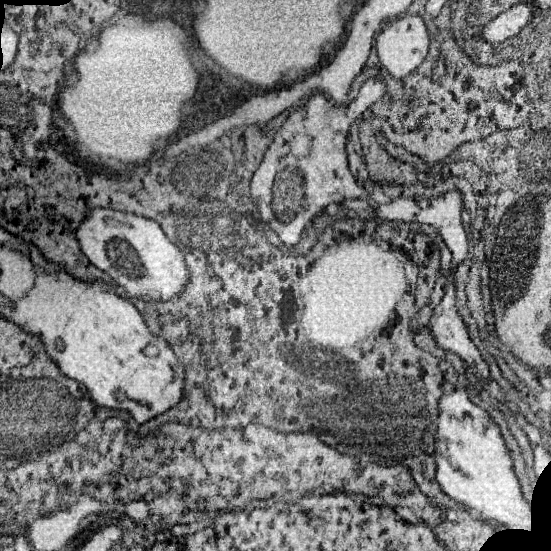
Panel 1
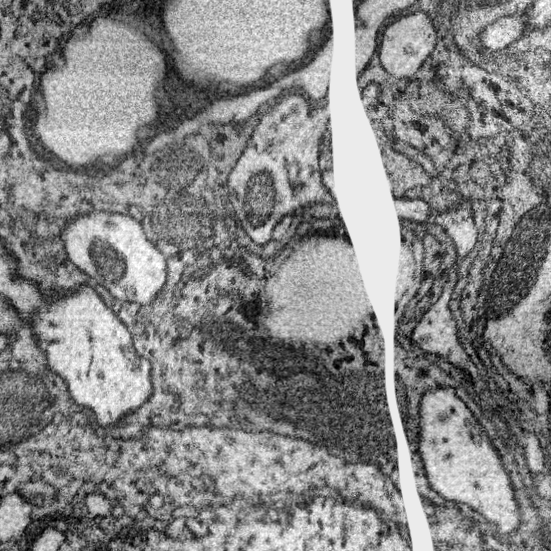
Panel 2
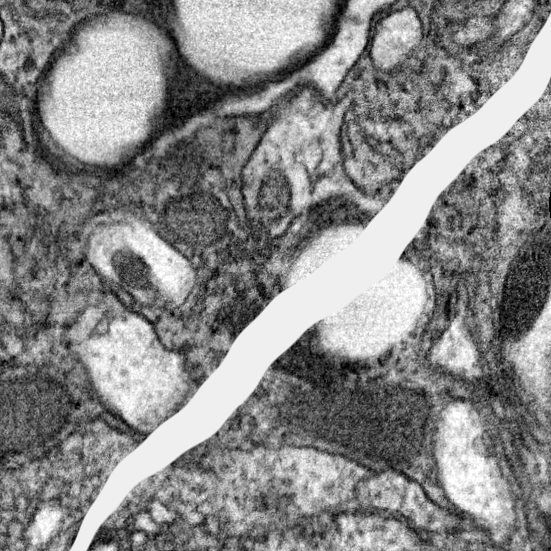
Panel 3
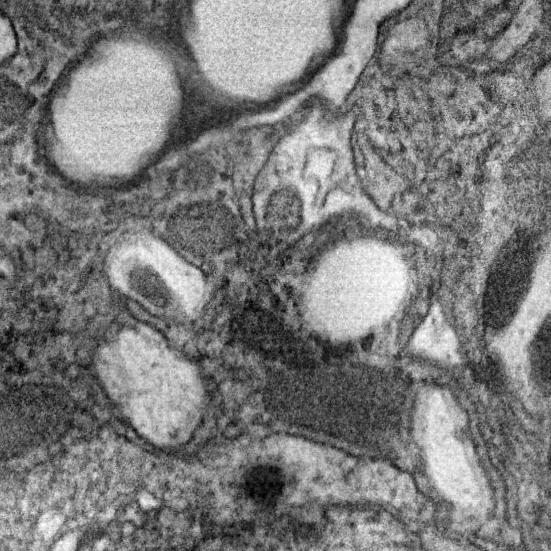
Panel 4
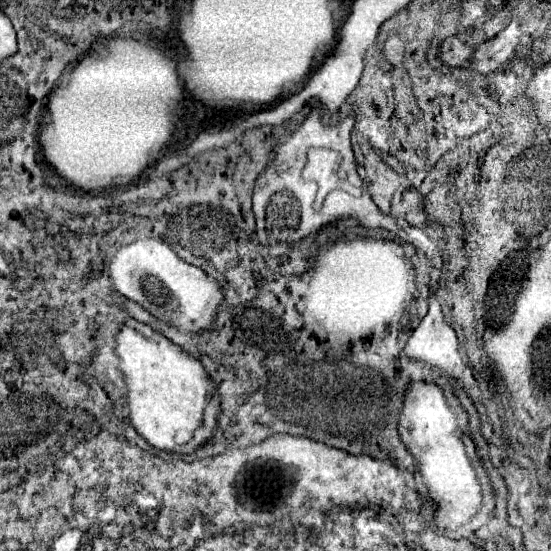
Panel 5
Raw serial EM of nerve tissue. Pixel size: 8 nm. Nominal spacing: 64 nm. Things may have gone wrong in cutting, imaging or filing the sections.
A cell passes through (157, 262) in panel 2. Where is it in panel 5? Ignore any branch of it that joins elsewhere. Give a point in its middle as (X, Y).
(146, 272)

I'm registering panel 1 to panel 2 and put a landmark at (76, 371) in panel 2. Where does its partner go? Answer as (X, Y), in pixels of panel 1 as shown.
(105, 379)

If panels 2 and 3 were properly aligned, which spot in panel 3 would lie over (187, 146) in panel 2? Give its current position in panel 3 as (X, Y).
(197, 140)

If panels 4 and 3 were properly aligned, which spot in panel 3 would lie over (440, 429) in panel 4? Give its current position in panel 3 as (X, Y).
(452, 440)

